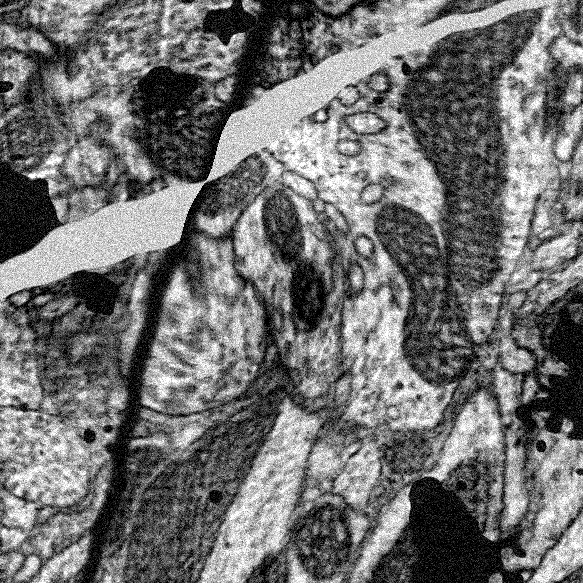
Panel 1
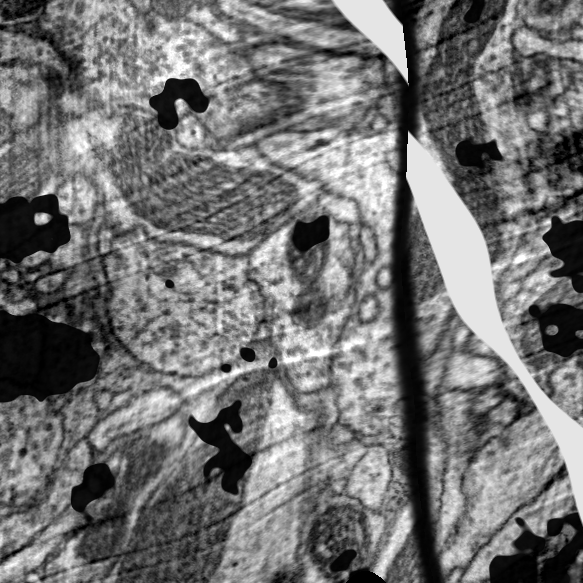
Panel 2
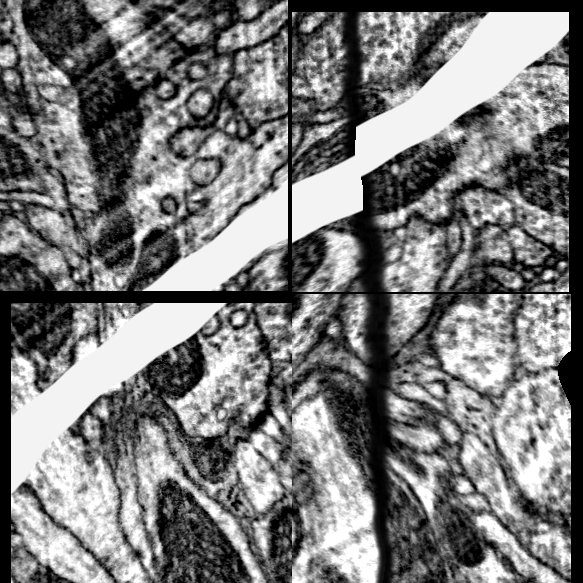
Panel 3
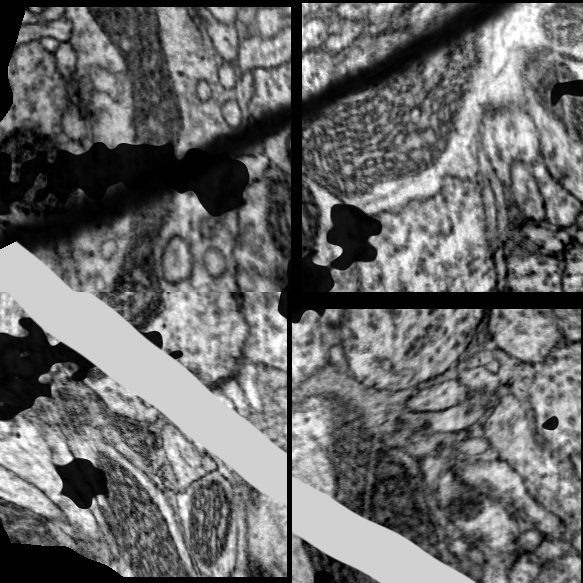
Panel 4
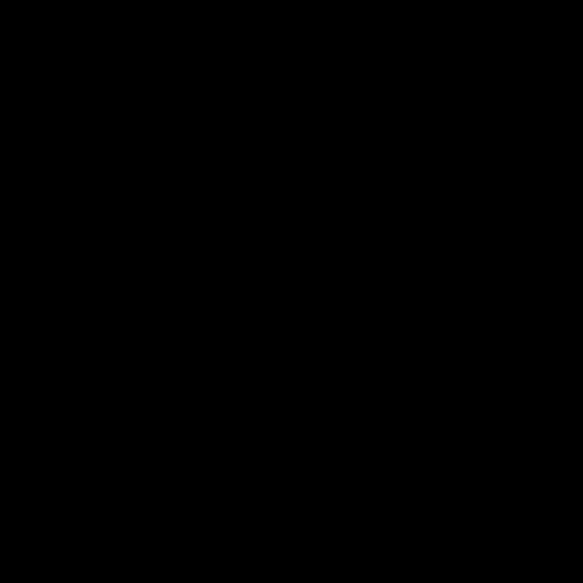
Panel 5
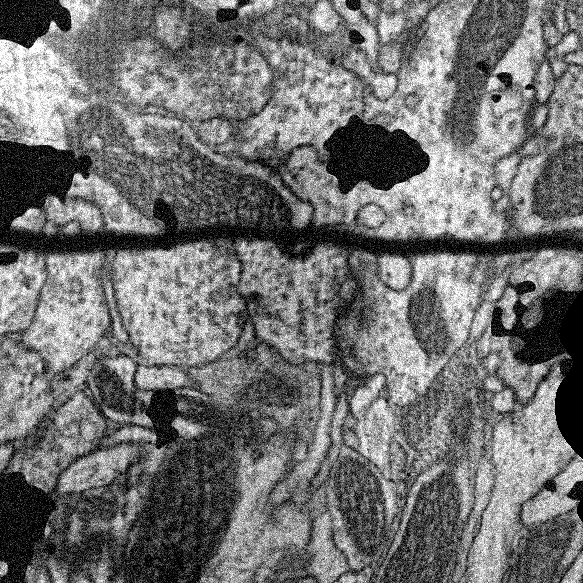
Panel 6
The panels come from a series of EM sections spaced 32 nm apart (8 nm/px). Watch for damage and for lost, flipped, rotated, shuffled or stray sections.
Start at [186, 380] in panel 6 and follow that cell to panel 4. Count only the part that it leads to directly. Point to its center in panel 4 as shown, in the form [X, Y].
[444, 396]

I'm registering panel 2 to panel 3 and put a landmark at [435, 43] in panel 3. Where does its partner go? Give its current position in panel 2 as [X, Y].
[66, 59]

